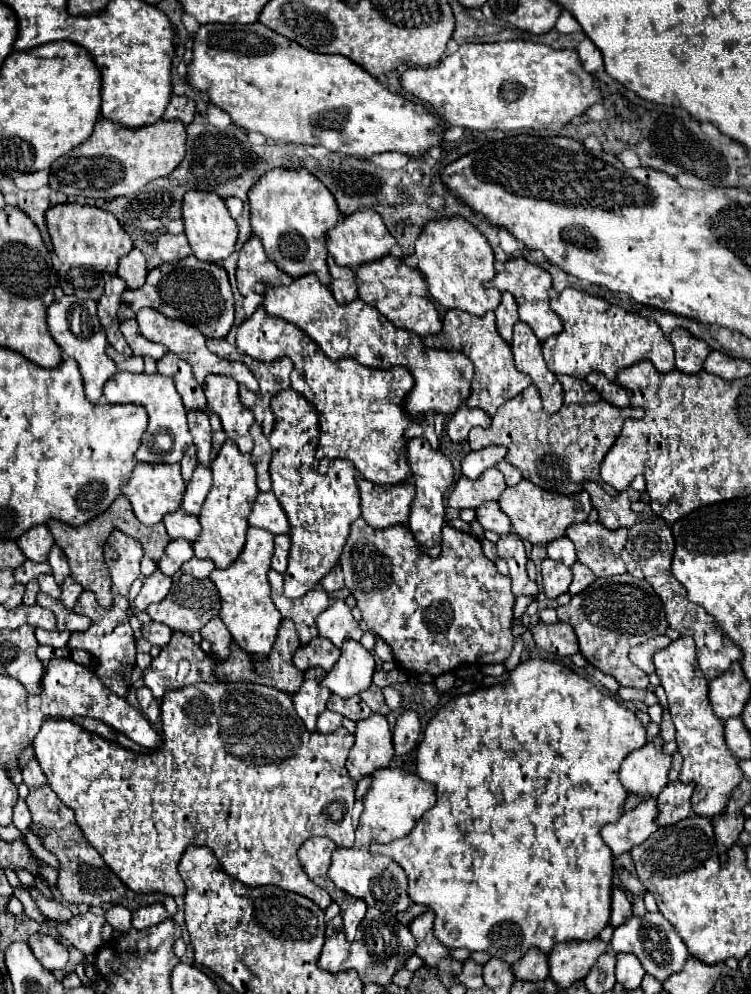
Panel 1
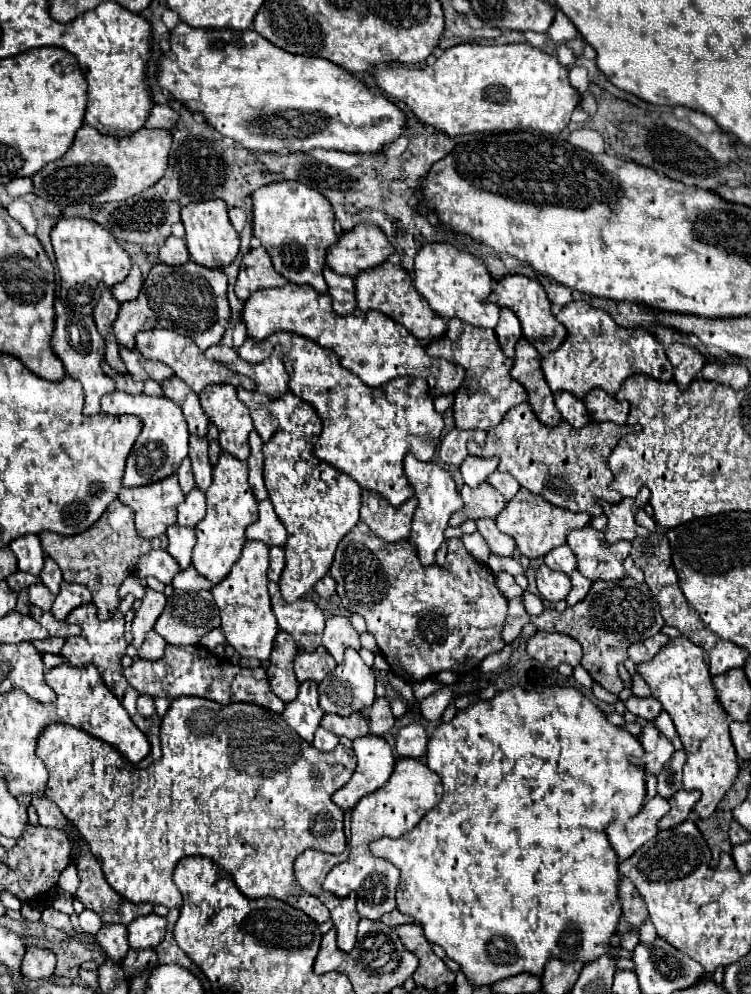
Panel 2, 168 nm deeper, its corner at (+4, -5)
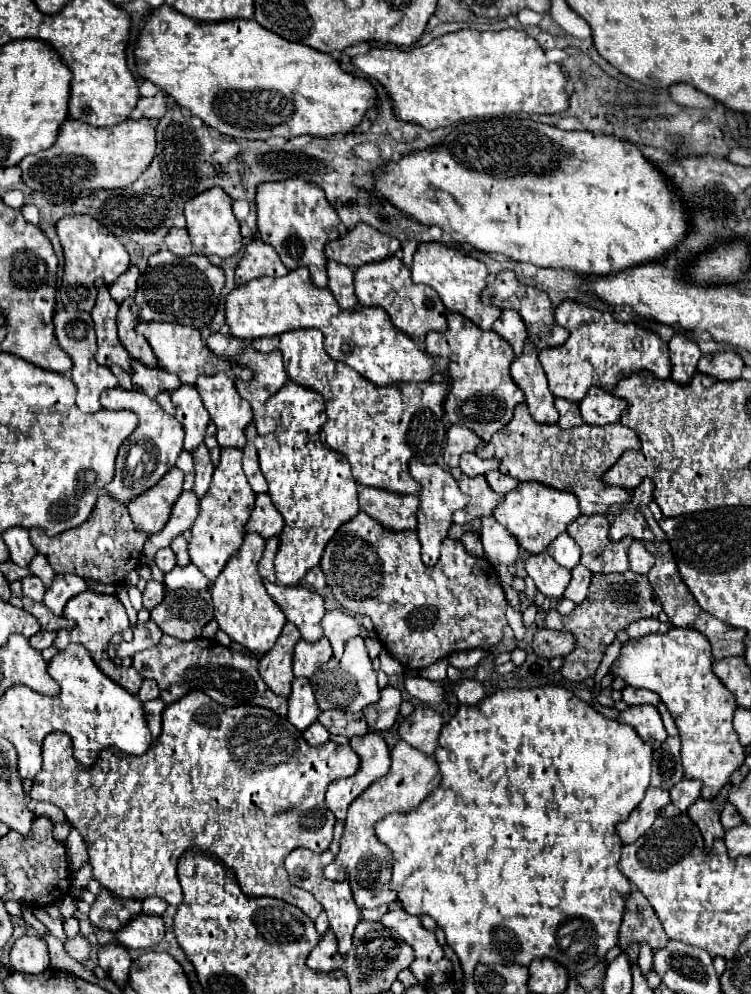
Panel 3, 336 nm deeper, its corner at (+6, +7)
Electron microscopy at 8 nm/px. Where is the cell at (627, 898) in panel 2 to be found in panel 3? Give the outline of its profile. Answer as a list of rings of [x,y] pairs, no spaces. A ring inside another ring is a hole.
[[[634,890],[630,894],[628,912],[620,926],[620,944],[618,946],[622,952],[626,952],[632,942],[648,944],[652,948],[652,952],[660,950],[660,948],[664,948],[664,944],[668,944],[668,936],[656,916],[654,908],[644,898],[644,894],[638,890]]]

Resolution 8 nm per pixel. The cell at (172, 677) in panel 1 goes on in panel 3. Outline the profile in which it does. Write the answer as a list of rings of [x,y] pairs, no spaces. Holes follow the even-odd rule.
[[[162,636],[156,648],[144,650],[132,658],[132,666],[142,678],[152,678],[160,686],[160,698],[172,704],[188,692],[204,692],[214,702],[224,706],[262,706],[286,718],[286,698],[274,694],[258,674],[258,658],[244,656],[242,652],[224,648],[216,640],[198,638],[182,642],[172,636]]]

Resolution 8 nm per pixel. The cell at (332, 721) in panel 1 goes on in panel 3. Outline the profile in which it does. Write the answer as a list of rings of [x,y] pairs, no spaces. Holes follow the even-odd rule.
[[[314,722],[310,728],[306,728],[306,730],[302,732],[302,736],[304,736],[304,740],[306,740],[310,746],[320,746],[320,744],[328,742],[328,738],[330,738],[328,730],[326,730],[324,726],[320,726],[318,722]]]

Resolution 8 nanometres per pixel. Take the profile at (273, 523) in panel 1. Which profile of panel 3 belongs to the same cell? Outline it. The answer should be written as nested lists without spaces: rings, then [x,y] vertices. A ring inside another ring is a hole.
[[[258,494],[256,506],[246,524],[246,532],[256,532],[262,538],[272,538],[272,536],[278,536],[282,532],[282,528],[284,528],[284,518],[272,504],[270,496]]]

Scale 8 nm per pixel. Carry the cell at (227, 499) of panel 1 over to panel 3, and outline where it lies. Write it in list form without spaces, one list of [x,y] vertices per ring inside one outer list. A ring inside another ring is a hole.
[[[224,448],[220,456],[220,464],[214,470],[214,478],[210,484],[210,490],[200,500],[200,514],[192,526],[192,538],[188,542],[190,560],[198,570],[208,578],[216,580],[230,556],[242,546],[244,538],[244,524],[250,518],[250,512],[254,508],[254,492],[242,472],[242,450]]]

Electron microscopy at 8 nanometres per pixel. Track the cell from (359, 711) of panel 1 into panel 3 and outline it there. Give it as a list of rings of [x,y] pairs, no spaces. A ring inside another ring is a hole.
[[[332,710],[332,712],[320,712],[318,722],[330,732],[330,734],[340,734],[346,738],[354,738],[354,736],[364,736],[368,732],[364,714],[358,712],[356,716],[352,716],[350,712],[340,712],[340,710]]]

